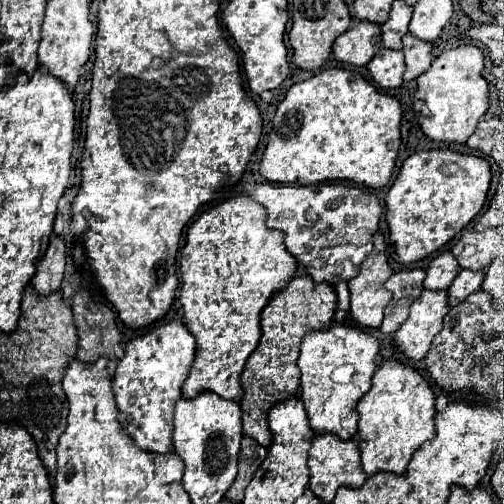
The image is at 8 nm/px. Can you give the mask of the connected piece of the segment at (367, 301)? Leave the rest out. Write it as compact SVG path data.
M376 233L372 253L362 261L358 277L348 281L350 295L352 295L350 317L360 327L378 329L382 323L384 307L390 303L392 297L390 291L384 289L384 283L392 275L384 249L386 249L384 235Z

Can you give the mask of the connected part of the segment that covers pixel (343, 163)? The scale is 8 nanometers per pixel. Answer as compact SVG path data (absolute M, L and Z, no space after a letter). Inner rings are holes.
M338 67L324 69L308 81L292 85L278 105L272 119L274 127L260 161L260 175L270 183L316 185L322 181L352 181L370 189L382 189L390 181L396 165L400 119L400 103L394 97L380 93L360 73Z

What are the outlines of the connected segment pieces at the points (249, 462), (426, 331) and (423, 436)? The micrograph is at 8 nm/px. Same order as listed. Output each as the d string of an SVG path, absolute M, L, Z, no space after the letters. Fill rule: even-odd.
M244 437L242 447L240 447L240 459L238 459L238 477L236 477L236 481L232 483L232 487L226 493L226 497L230 501L242 503L244 489L248 487L252 475L256 473L256 469L260 467L260 463L264 459L266 459L266 449L260 443Z
M428 291L410 305L410 315L404 325L394 333L394 347L410 361L426 357L434 335L442 327L442 319L448 313L446 291Z
M384 361L374 373L372 389L358 403L358 447L362 453L364 473L376 475L380 471L404 475L412 455L422 443L434 439L434 393L428 381L410 365L402 361Z

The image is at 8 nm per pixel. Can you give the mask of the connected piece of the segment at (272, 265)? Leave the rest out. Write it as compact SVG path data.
M240 195L208 209L188 229L186 245L180 251L180 303L184 309L184 325L196 339L196 359L182 387L186 399L192 399L204 391L216 393L228 401L240 401L244 397L240 375L246 359L256 349L262 335L260 313L276 291L286 289L288 281L294 279L298 271L296 259L292 259L284 247L284 233L268 229L264 217L264 207L260 207L248 195Z

